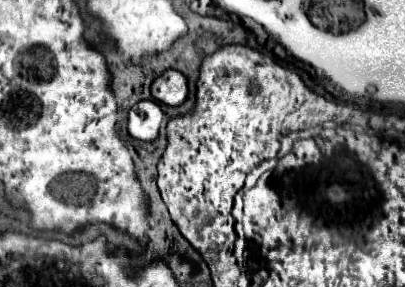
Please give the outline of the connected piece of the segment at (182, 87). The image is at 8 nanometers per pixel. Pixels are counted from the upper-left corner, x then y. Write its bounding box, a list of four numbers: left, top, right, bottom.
[150,68,188,106]

